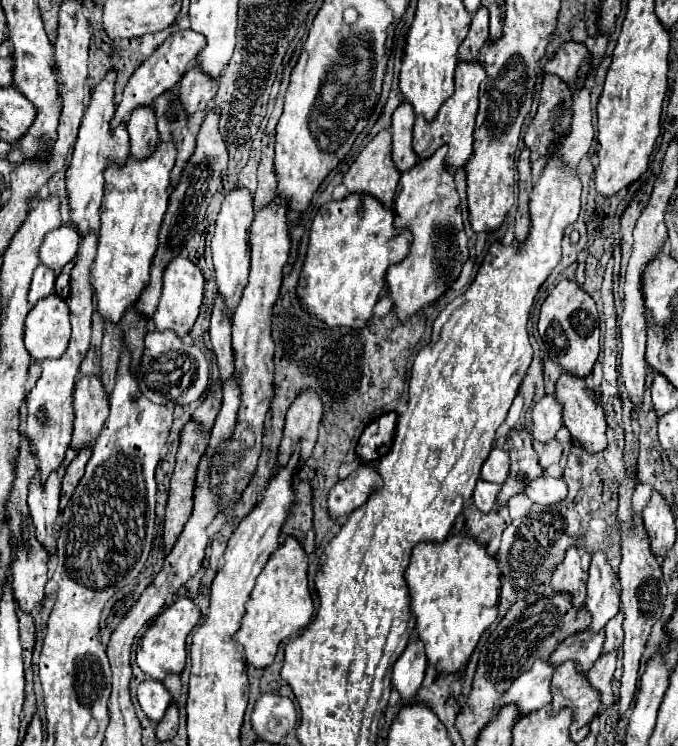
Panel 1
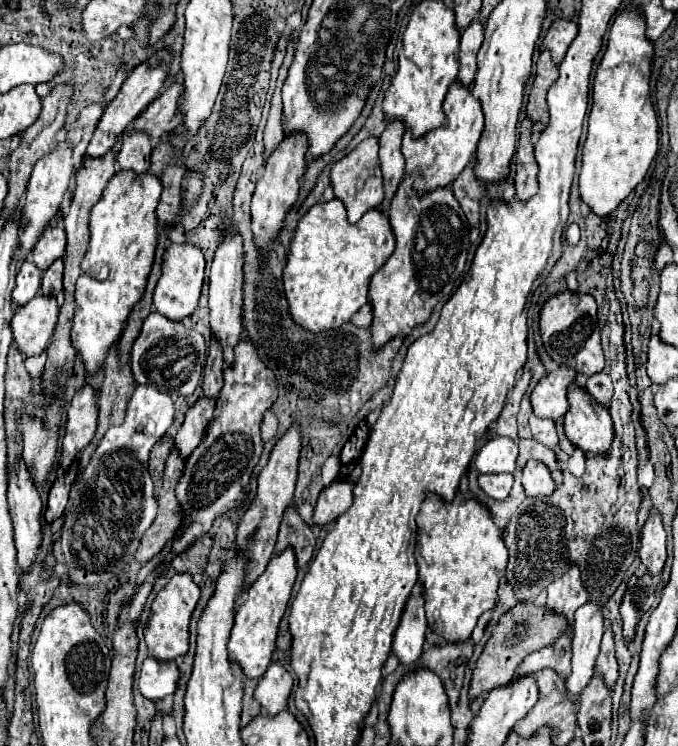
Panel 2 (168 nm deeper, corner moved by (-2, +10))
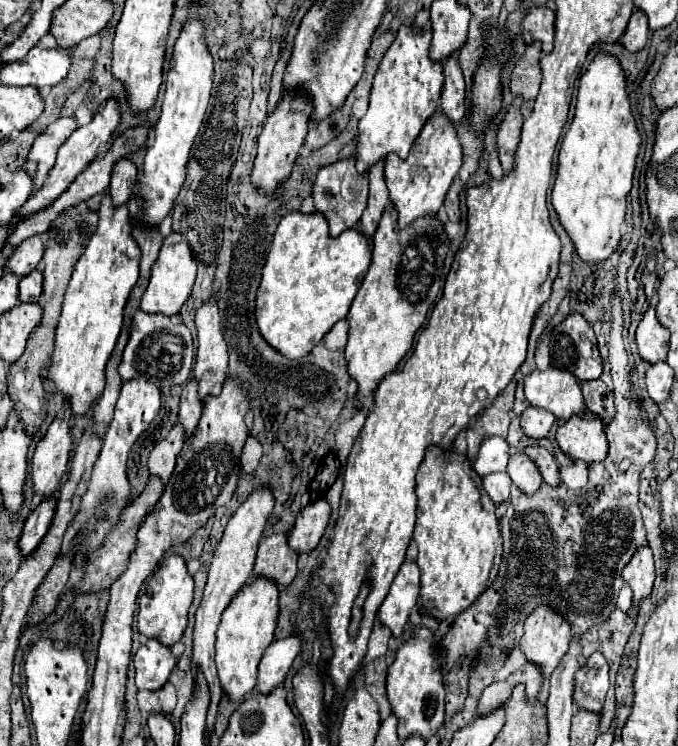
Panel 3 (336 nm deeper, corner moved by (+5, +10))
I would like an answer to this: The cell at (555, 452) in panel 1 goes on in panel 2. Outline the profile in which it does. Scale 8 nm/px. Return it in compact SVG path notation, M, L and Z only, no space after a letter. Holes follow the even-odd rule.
M531 414L529 418L529 426L533 432L533 438L541 444L545 444L547 448L555 448L557 446L557 432L555 432L555 422L553 420L543 420L537 418L535 414Z

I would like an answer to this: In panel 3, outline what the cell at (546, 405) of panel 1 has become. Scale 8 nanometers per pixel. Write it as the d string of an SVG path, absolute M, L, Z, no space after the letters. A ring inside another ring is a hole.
M548 366L544 372L540 372L540 370L530 372L524 378L524 392L526 392L526 398L528 398L528 402L532 406L552 412L558 420L568 420L570 416L574 416L574 414L578 414L578 412L582 412L586 408L582 392L580 392L580 384L574 378L574 374L570 374L566 370L552 368L552 366Z

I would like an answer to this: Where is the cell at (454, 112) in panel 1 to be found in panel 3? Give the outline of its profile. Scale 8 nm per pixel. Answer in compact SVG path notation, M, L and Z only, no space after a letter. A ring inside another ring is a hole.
M436 110L426 126L422 128L422 134L418 136L418 142L414 142L410 156L406 160L398 158L398 154L388 154L386 156L386 184L390 190L390 202L398 208L398 222L400 228L406 228L410 222L424 214L436 214L438 208L442 206L458 170L462 168L462 146L456 134L454 122L442 112Z

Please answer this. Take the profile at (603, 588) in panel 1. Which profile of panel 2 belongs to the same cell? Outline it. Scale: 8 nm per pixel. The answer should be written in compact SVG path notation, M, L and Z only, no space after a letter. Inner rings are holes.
M587 602L575 614L573 624L573 656L571 656L571 676L565 680L567 698L577 700L581 690L589 684L599 654L599 644L603 636L605 620L601 616L601 606Z

